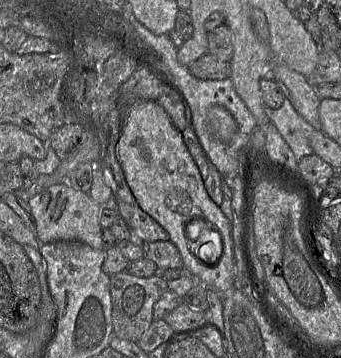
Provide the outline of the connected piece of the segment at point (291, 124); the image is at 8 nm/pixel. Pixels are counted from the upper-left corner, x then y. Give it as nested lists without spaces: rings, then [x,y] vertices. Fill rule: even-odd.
[[[287,98],[279,109],[272,109],[264,104],[264,111],[298,162],[302,157],[314,154],[309,145],[309,139],[315,129],[298,114]]]

